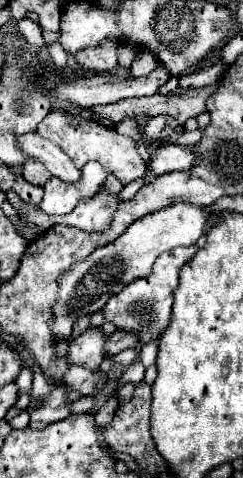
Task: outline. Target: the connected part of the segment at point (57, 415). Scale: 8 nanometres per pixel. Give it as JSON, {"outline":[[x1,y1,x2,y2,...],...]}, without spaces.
{"outline":[[41,371,35,373,33,377,33,385,31,385,31,401,27,405,27,413,31,417,31,427,33,429,43,429,49,423,61,421,65,417,69,417,71,409,71,401,67,401,69,397,69,387,65,385,49,385,43,377]]}

